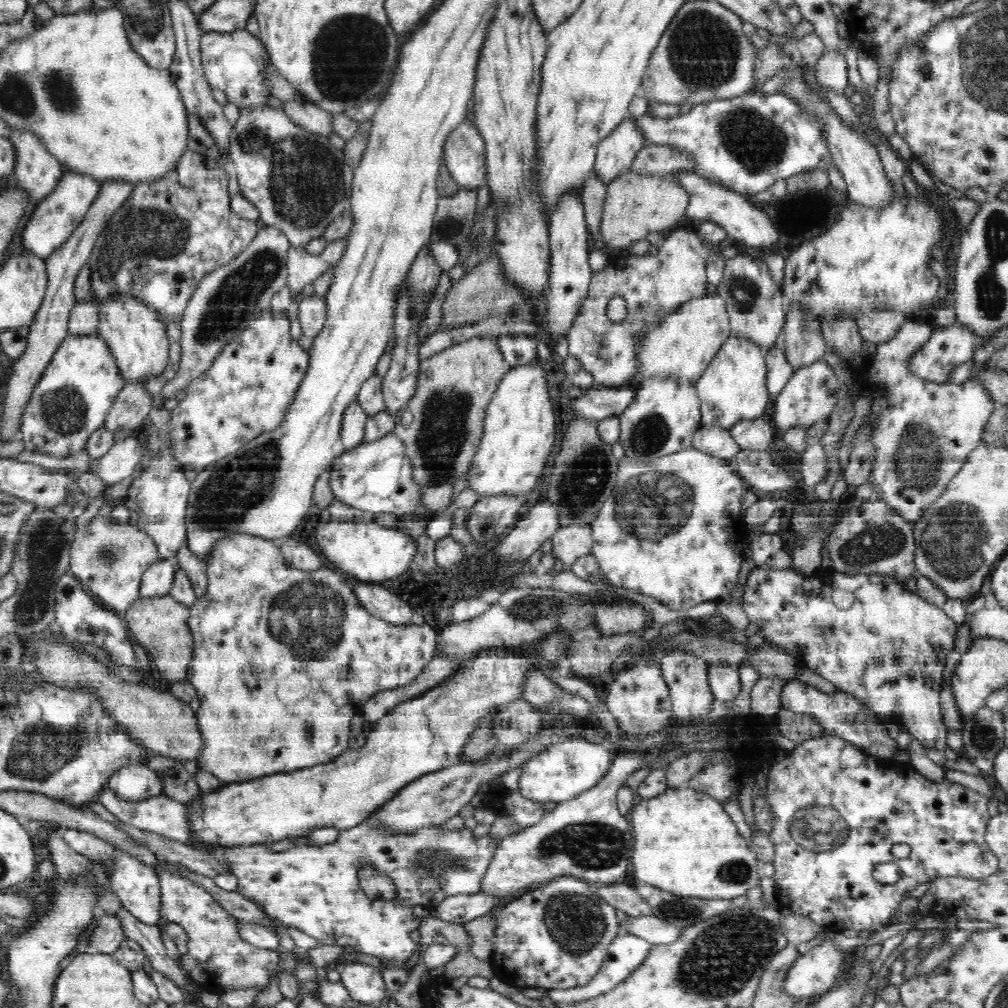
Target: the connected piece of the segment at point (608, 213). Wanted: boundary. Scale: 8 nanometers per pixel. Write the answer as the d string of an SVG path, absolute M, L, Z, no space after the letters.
M626 170L616 177L614 182L607 184L607 193L600 221L599 238L610 251L621 252L638 240L646 239L651 232L668 230L676 226L686 212L690 202L687 190L675 180L672 173L646 175Z

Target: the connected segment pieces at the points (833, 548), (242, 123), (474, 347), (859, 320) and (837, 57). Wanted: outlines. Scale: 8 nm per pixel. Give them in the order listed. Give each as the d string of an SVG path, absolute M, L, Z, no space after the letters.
M846 499L836 524L825 541L825 554L829 556L832 569L842 575L884 575L895 577L904 586L915 570L914 526L896 515L888 504L869 500L860 502Z
M246 108L234 123L229 138L229 167L239 184L239 192L259 210L258 226L268 225L288 237L293 248L304 247L324 231L349 208L353 170L346 164L343 149L332 145L327 135L308 132L294 125L290 116L280 108Z
M496 336L476 337L453 344L419 362L415 395L394 420L393 433L403 440L407 456L412 456L412 465L416 464L416 480L420 480L420 484L428 484L428 512L440 514L450 506L454 482L468 471L479 451L488 403L501 378L511 368L504 360Z
M892 310L862 312L855 317L856 326L863 340L885 343L898 332L908 317Z
M828 52L816 62L816 81L824 89L834 89L838 94L844 94L848 84L848 67L842 52Z

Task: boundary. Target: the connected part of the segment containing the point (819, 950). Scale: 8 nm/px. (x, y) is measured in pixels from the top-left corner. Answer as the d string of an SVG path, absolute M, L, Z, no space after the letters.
M826 940L824 943L817 945L807 954L801 955L784 978L784 993L790 997L797 998L814 998L832 990L836 976L842 972L842 960L844 960L844 950L838 950L838 946L832 940Z

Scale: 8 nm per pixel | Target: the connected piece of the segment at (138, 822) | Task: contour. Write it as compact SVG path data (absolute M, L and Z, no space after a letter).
M105 788L102 790L98 800L100 800L100 804L104 804L112 814L116 814L126 825L132 825L138 829L159 834L174 842L193 846L191 838L189 838L186 805L172 799L172 797L168 797L168 795L162 794L146 800L129 801L121 799L119 796L116 796L114 791Z

